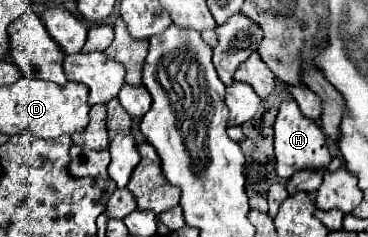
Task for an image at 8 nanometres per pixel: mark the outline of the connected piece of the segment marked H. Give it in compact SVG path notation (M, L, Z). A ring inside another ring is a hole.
M283 101L279 105L273 131L275 131L275 159L277 159L275 171L281 179L289 179L299 169L325 169L329 165L331 155L329 155L323 131L315 125L315 121L307 119L301 113L295 101Z

